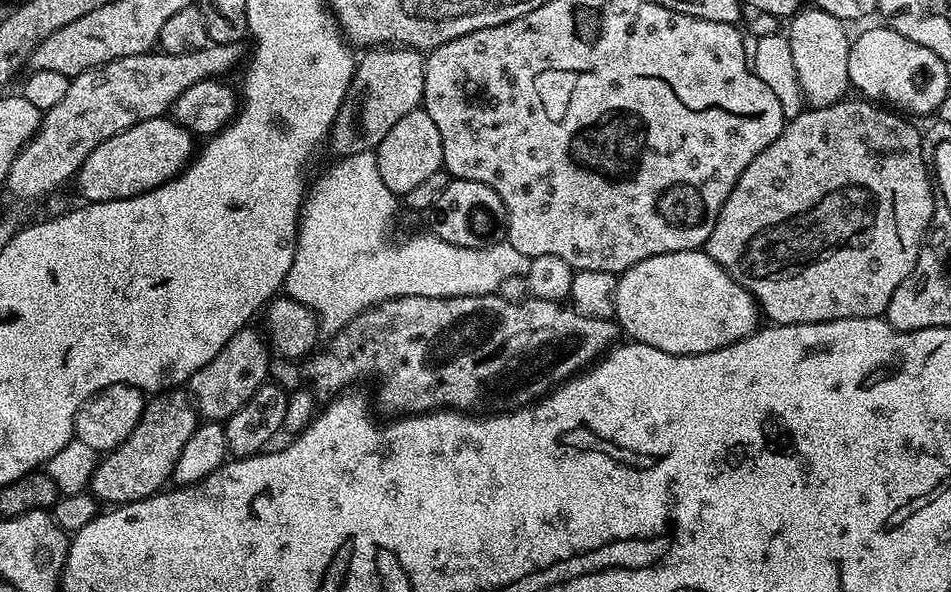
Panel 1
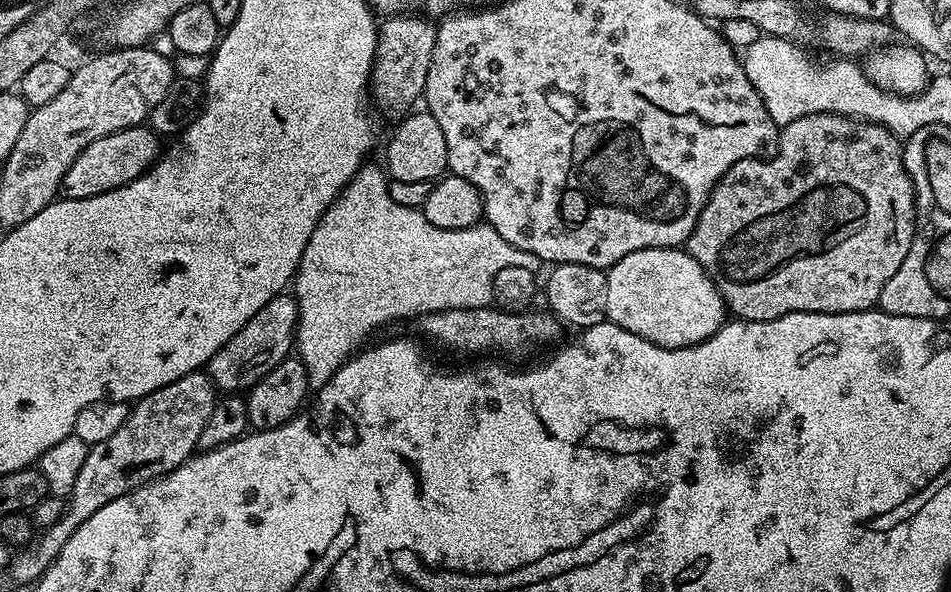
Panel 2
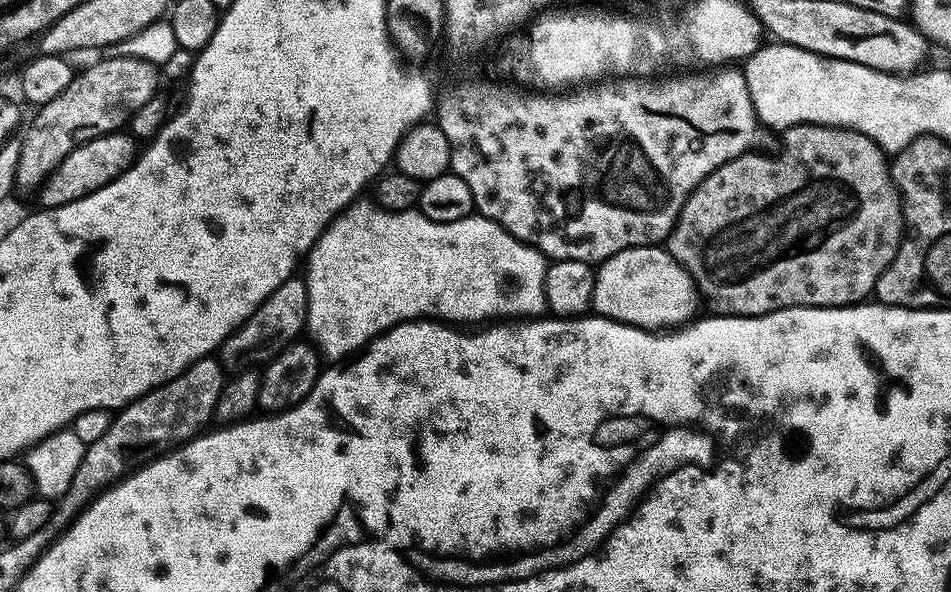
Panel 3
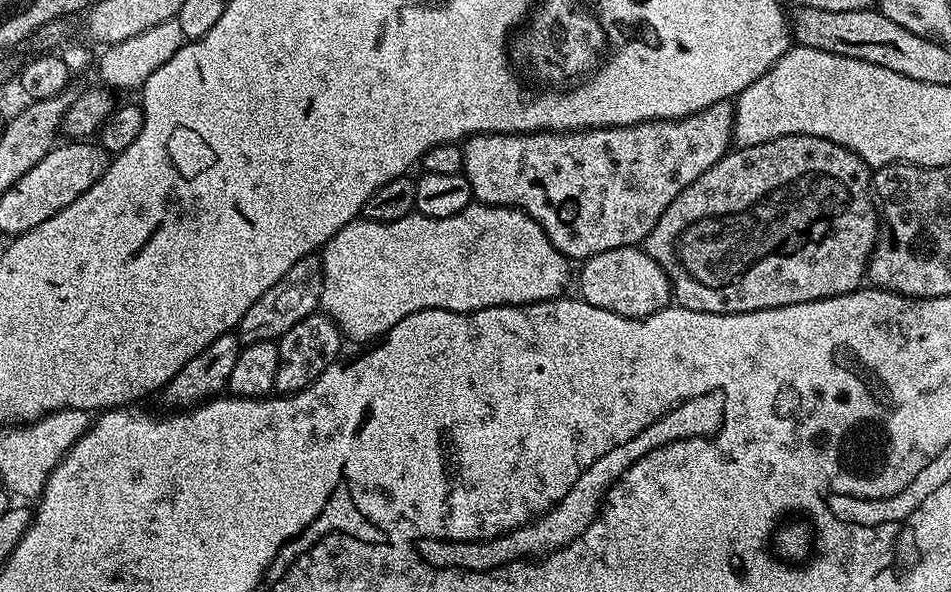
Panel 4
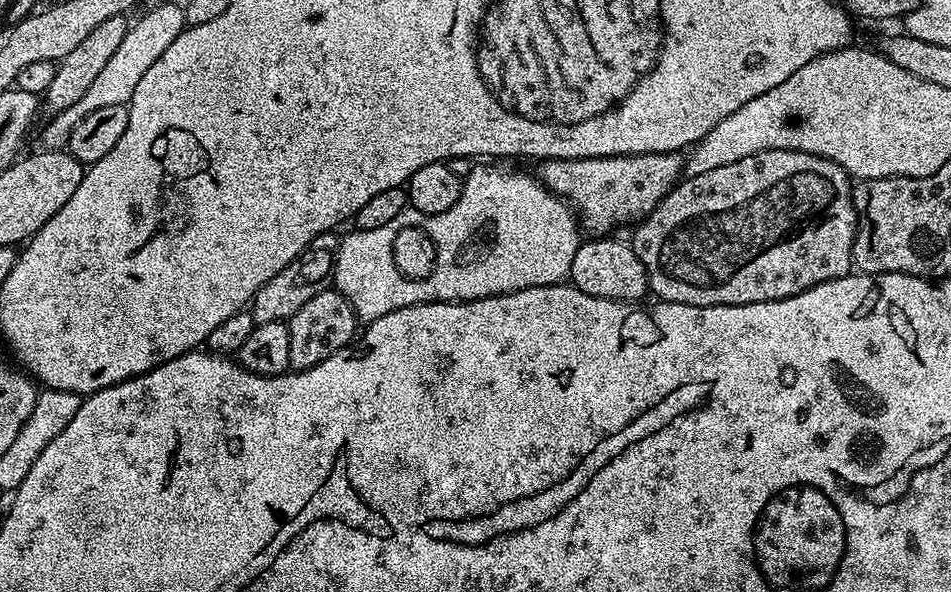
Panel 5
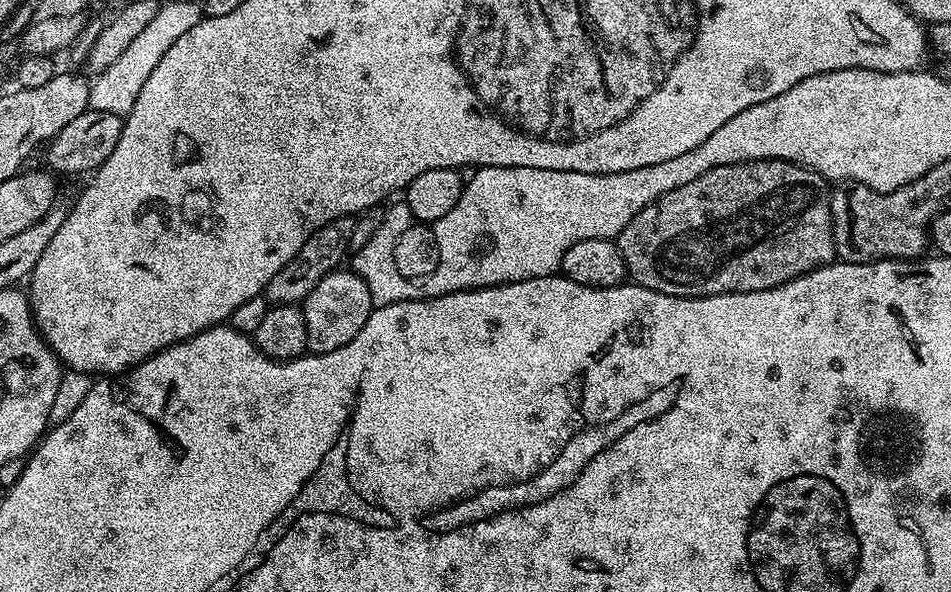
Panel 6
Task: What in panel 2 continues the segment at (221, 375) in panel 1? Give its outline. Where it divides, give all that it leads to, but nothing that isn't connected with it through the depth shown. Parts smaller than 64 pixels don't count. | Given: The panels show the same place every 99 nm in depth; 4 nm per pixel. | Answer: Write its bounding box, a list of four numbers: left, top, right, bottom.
[206,294,298,394]

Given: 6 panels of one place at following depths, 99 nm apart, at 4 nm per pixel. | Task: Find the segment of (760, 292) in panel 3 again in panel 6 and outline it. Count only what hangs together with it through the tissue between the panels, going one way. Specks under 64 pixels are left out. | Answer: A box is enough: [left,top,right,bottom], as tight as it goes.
[614,160,837,296]

